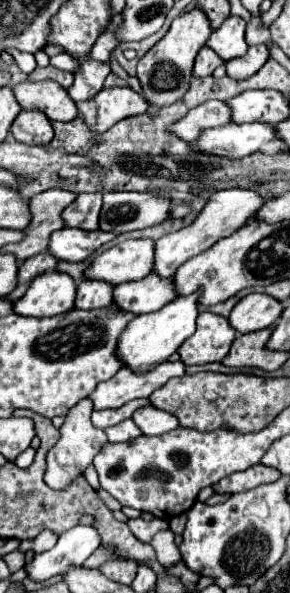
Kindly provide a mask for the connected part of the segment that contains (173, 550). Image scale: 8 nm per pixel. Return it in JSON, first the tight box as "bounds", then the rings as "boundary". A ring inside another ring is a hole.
{"bounds":[151,531,181,567],"boundary":[[[159,531],[159,533],[153,537],[151,547],[155,549],[157,561],[159,561],[163,567],[175,565],[175,563],[179,563],[181,559],[179,548],[175,544],[175,541],[173,541],[173,533],[171,533],[171,531]]]}

